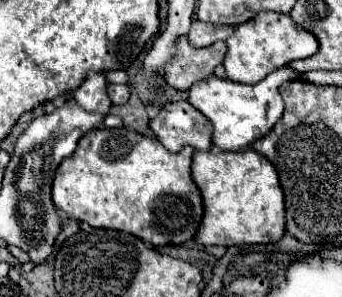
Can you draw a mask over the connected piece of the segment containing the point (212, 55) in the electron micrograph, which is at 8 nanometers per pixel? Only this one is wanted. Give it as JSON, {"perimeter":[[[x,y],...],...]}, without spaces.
{"perimeter":[[[179,37],[177,49],[177,59],[165,67],[165,81],[179,91],[189,91],[197,81],[213,75],[213,69],[223,63],[227,45],[225,41],[215,41],[209,47],[195,49],[189,45],[187,37]]]}

